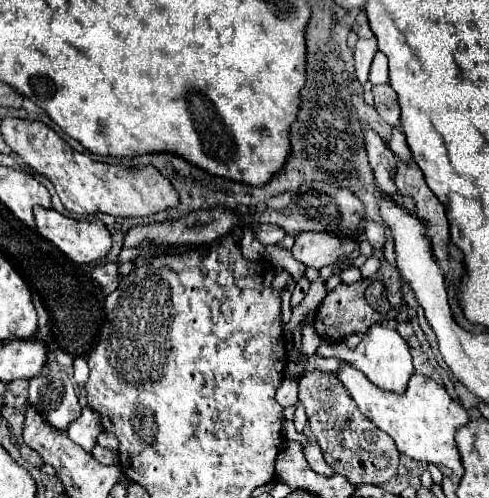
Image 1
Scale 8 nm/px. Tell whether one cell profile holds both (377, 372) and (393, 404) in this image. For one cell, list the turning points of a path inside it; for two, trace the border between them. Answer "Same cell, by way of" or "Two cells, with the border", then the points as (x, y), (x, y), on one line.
Two cells, with the border (342, 362), (349, 362), (349, 365), (359, 370), (359, 373), (365, 374), (372, 384), (399, 395), (406, 393), (408, 382), (412, 374), (415, 373)

